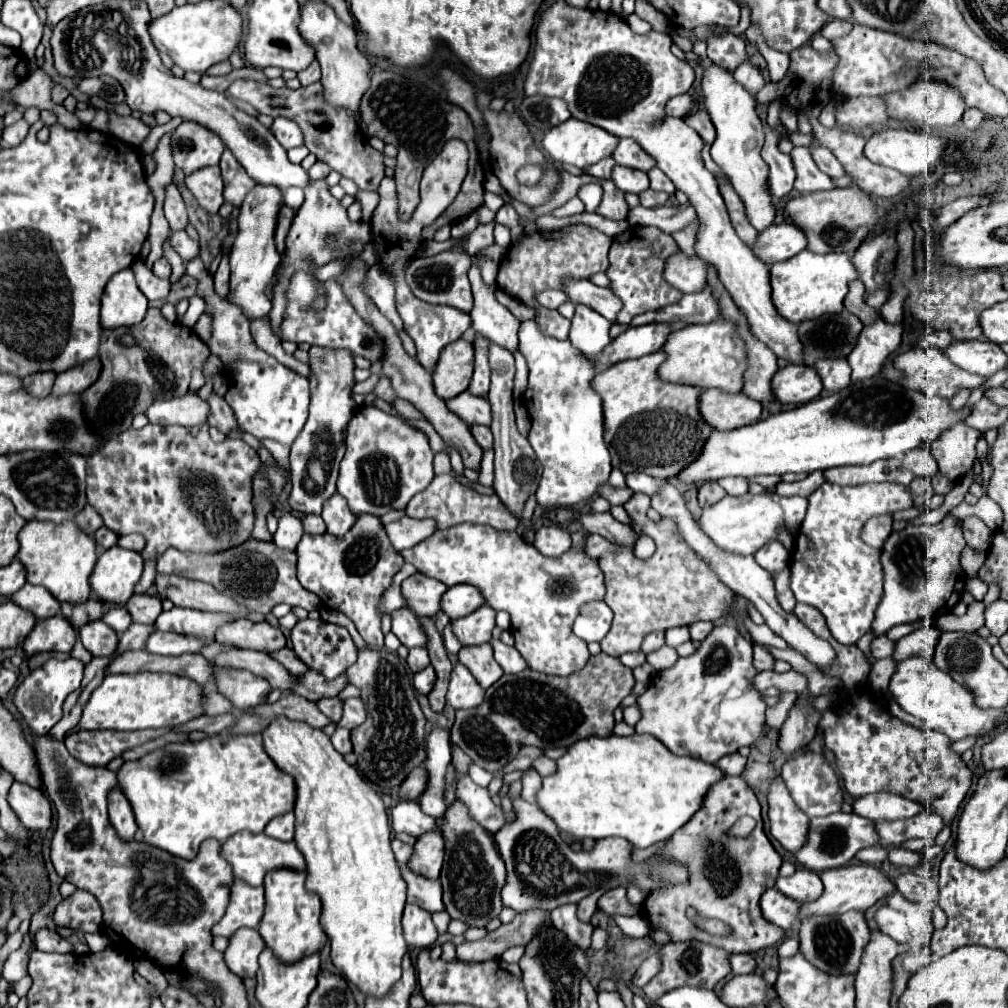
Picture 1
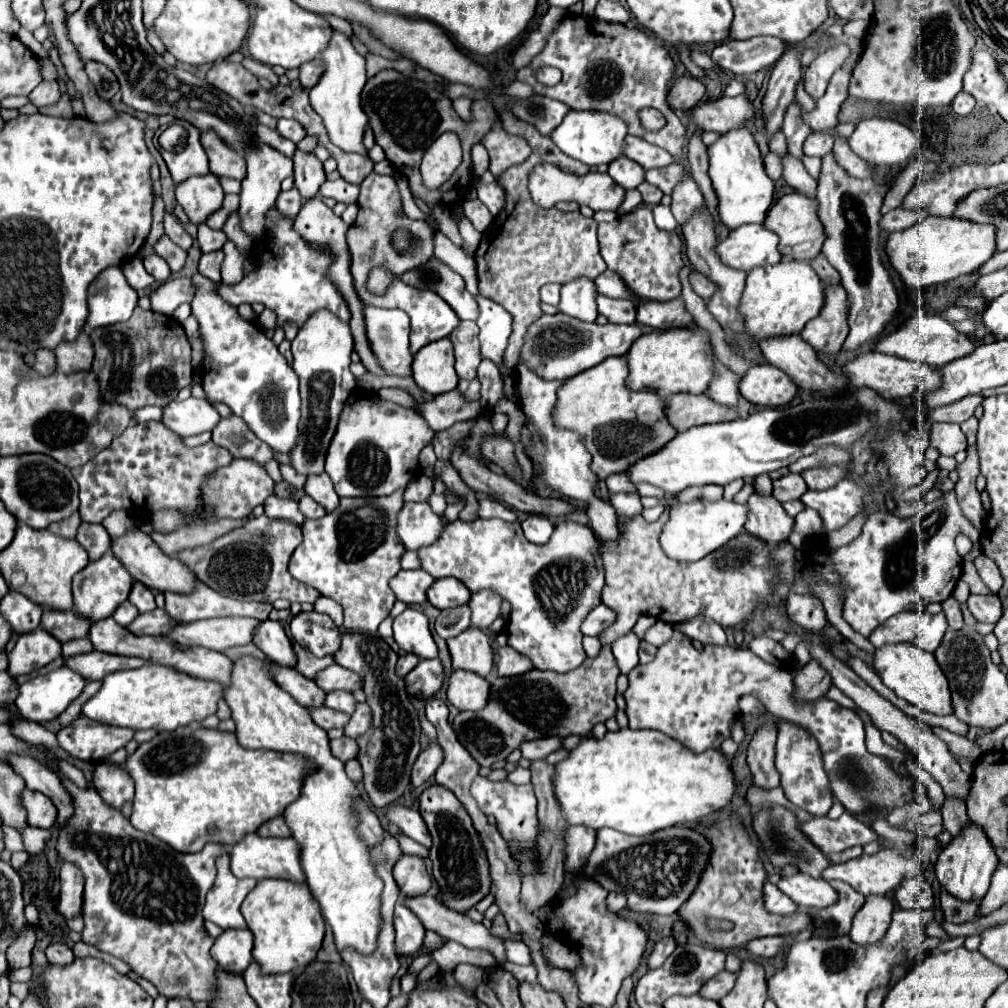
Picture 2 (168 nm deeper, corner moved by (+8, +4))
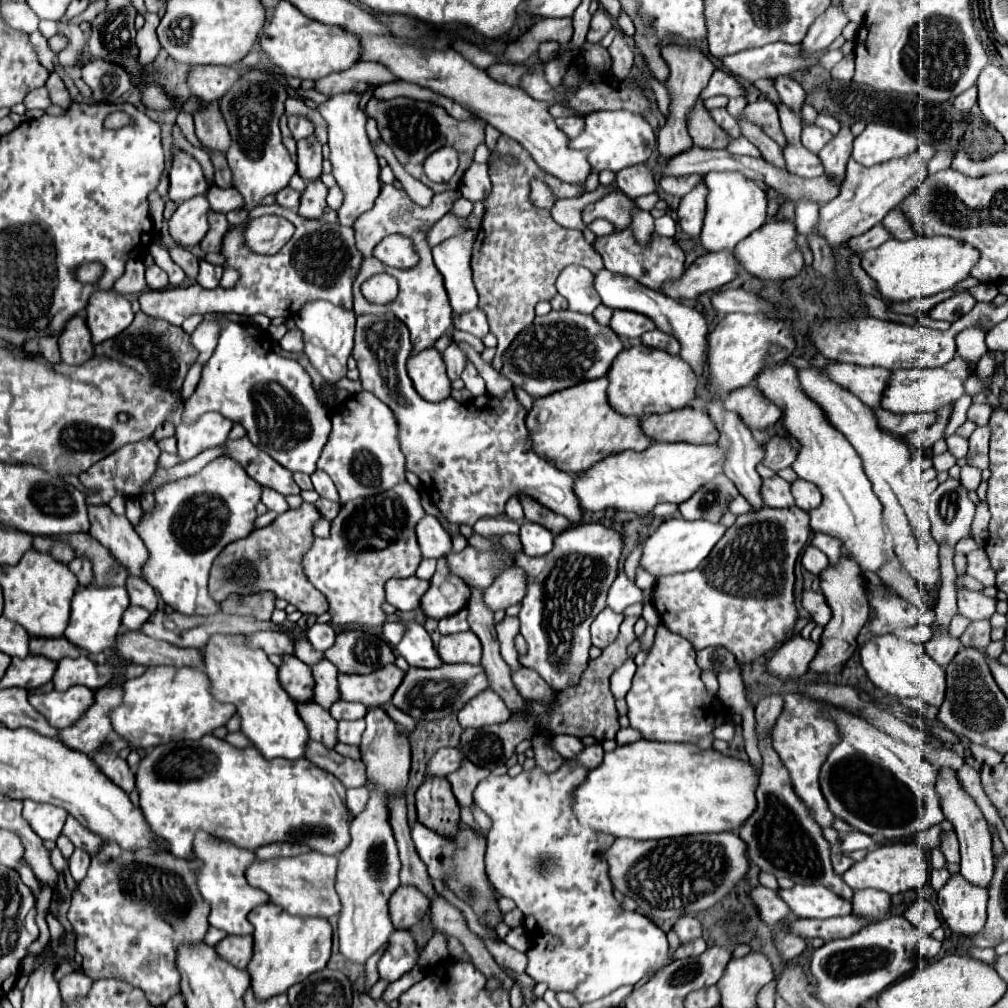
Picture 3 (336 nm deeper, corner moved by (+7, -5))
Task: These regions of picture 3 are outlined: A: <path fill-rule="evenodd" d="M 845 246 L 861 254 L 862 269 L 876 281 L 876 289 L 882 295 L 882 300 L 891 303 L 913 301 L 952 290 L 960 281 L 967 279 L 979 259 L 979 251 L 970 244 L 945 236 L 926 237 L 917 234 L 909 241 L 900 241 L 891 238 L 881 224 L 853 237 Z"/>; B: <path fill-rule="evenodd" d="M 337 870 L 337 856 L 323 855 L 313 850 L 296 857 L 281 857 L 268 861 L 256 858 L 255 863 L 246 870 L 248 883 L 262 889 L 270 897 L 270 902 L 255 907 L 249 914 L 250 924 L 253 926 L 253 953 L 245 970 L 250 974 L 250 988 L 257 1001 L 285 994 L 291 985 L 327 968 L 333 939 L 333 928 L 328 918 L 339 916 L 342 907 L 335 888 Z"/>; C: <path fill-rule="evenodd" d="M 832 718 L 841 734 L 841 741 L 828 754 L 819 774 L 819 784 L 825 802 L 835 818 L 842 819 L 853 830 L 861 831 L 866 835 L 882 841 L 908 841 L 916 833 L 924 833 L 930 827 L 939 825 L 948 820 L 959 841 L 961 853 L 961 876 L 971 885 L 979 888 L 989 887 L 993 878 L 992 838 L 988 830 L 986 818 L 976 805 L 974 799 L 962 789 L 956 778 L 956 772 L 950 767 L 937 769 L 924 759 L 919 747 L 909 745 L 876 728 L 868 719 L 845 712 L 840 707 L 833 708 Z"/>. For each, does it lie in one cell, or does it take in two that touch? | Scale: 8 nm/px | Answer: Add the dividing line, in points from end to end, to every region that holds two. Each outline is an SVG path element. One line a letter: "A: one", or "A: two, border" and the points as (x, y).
A: two, border (891, 238), (876, 247), (861, 254)
B: two, border (270, 902), (273, 902), (292, 915), (318, 916), (327, 920)
C: two, border (939, 769), (935, 789), (940, 798), (941, 810), (946, 819)

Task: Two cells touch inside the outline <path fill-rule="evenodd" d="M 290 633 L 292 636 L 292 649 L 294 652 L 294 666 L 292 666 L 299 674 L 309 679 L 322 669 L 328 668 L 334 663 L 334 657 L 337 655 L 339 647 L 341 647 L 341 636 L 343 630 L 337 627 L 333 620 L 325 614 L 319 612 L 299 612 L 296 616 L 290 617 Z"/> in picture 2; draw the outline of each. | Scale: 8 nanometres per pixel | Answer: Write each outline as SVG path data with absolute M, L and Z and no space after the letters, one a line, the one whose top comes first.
M299 612L290 617L292 641L317 658L335 657L341 647L343 630L333 620L319 612Z
M292 643L294 652L294 666L292 666L299 674L306 676L309 679L314 679L314 676L322 669L328 668L331 663L334 663L334 657L317 658L299 644Z

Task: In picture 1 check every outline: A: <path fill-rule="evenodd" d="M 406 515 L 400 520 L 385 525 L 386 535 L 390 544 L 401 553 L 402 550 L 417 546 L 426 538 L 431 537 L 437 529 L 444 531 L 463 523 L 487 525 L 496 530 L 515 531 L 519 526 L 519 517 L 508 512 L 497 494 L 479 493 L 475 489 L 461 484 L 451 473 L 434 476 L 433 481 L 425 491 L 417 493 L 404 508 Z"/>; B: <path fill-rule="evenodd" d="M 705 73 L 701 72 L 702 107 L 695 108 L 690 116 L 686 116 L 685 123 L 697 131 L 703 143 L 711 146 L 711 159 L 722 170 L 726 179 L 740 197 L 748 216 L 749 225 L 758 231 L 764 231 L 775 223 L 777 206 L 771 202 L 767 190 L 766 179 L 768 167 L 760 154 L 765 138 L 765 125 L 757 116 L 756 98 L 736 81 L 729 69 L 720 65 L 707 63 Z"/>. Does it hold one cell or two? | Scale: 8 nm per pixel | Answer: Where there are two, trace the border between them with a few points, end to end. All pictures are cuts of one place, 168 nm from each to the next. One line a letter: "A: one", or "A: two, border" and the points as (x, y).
A: two, border (405, 515), (413, 518), (431, 518), (436, 523), (437, 528)
B: two, border (701, 107), (708, 113), (715, 129), (715, 137), (712, 144)

